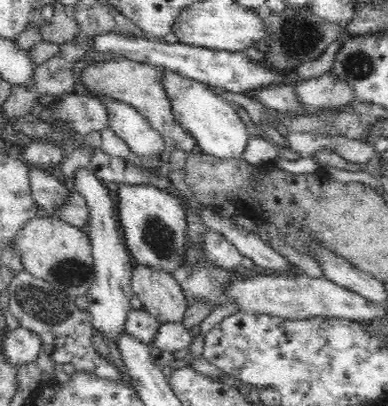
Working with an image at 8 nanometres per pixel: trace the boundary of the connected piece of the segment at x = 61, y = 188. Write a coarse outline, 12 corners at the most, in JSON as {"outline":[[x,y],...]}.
{"outline":[[50,171],[28,174],[35,203],[54,215],[70,196]]}

